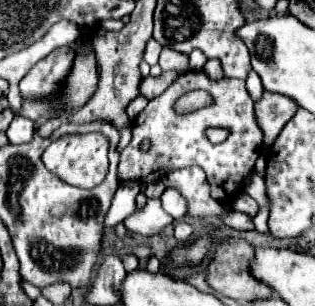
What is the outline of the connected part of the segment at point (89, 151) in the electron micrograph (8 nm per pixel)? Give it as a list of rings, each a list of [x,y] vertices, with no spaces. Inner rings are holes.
[[[87,133],[87,135],[63,135],[43,152],[42,161],[45,167],[55,173],[57,177],[61,177],[63,181],[83,187],[83,189],[91,189],[95,185],[99,185],[105,175],[107,175],[107,167],[109,167],[109,139],[101,133]]]

